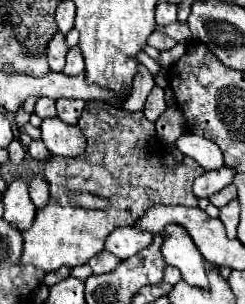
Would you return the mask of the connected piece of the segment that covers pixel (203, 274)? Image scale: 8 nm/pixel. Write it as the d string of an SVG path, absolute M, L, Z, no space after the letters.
M167 226L163 236L163 256L167 264L181 270L181 276L187 284L197 288L207 288L207 270L205 270L205 258L197 250L195 242L181 226Z

